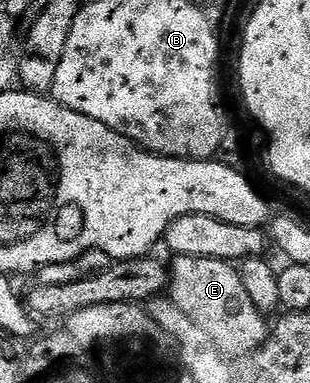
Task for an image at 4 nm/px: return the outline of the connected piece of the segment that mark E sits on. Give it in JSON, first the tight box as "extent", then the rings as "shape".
{"extent":[168,255,267,361],"shape":[[[178,255],[172,260],[169,267],[168,298],[183,311],[200,329],[215,341],[215,345],[222,351],[227,360],[236,361],[252,356],[257,348],[265,341],[267,334],[266,316],[259,309],[255,309],[255,303],[251,297],[247,297],[247,289],[243,289],[240,270],[228,259],[212,259],[211,257],[191,257],[190,255]]]}

